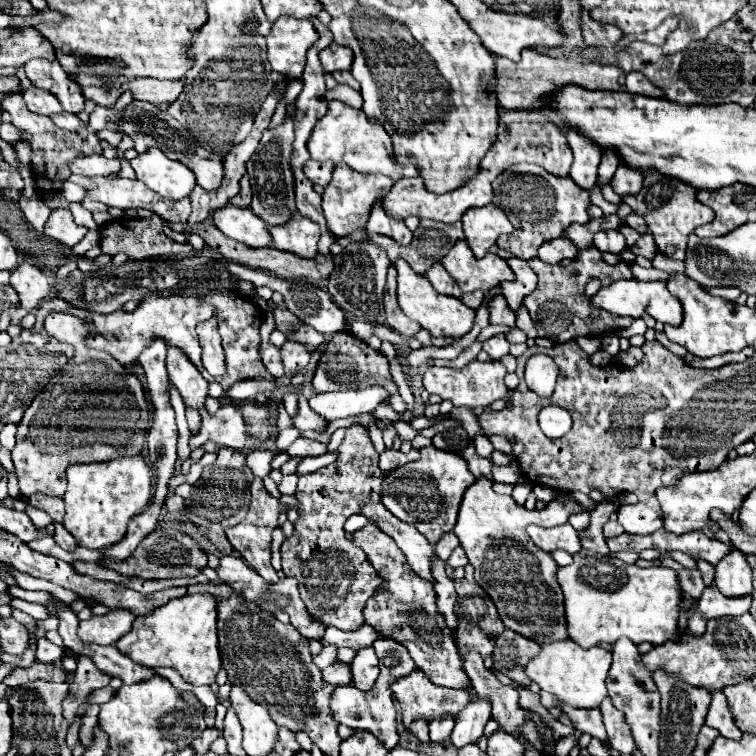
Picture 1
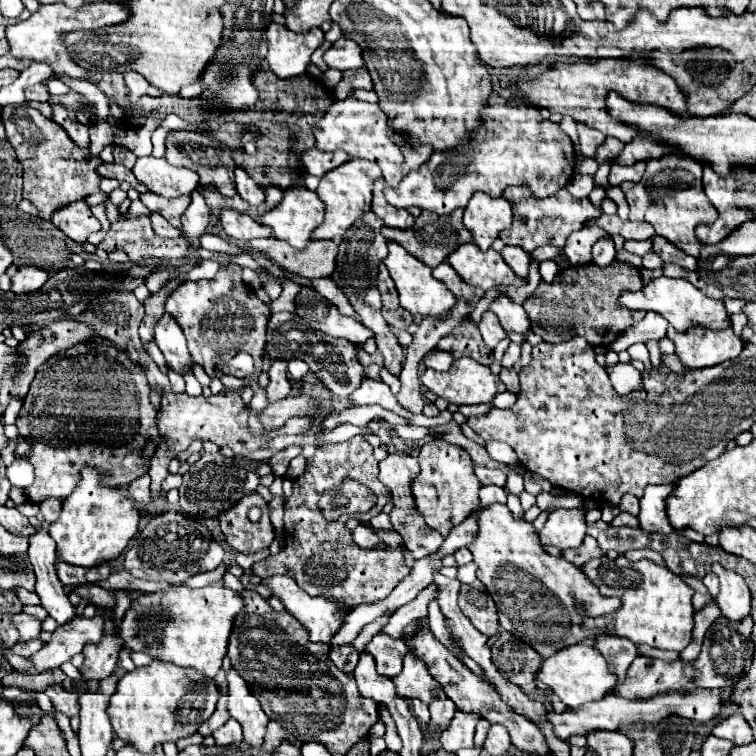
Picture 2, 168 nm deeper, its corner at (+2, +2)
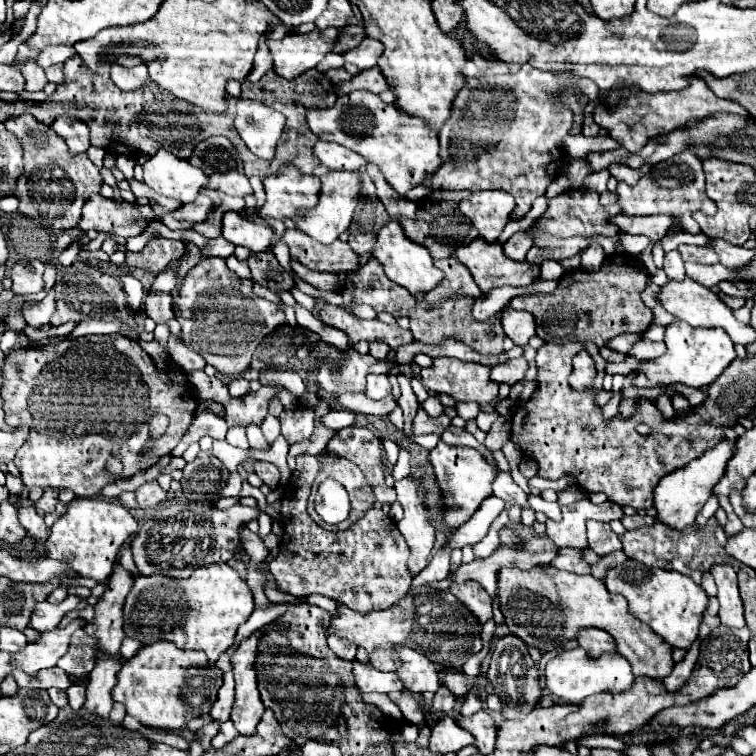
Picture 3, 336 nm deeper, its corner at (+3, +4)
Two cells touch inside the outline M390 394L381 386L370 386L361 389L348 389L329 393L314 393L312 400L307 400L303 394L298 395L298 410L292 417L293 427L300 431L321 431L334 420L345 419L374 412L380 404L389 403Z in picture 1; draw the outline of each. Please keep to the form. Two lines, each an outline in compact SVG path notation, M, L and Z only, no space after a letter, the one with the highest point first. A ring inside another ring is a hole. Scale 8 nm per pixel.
M370 386L361 389L348 389L329 393L314 393L309 404L315 413L326 420L327 423L332 423L334 420L345 419L358 416L359 414L368 414L374 412L380 404L389 403L390 394L381 386Z
M299 393L298 395L298 410L294 417L291 418L293 427L296 427L300 431L321 431L328 423L326 420L323 420L318 413L315 413L303 394Z

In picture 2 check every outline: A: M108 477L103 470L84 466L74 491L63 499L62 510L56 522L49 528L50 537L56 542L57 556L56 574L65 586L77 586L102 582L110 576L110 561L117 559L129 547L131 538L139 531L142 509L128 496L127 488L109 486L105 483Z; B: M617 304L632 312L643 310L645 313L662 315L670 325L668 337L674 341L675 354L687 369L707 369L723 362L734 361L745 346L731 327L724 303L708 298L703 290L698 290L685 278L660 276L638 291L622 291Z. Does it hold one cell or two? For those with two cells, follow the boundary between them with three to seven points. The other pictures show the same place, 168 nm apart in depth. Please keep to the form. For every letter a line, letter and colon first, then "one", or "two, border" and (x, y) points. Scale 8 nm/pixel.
A: two, border (59, 559), (81, 566), (92, 566), (103, 560), (109, 561)
B: two, border (730, 327), (726, 326), (722, 329), (714, 330), (696, 325), (684, 331), (670, 328)

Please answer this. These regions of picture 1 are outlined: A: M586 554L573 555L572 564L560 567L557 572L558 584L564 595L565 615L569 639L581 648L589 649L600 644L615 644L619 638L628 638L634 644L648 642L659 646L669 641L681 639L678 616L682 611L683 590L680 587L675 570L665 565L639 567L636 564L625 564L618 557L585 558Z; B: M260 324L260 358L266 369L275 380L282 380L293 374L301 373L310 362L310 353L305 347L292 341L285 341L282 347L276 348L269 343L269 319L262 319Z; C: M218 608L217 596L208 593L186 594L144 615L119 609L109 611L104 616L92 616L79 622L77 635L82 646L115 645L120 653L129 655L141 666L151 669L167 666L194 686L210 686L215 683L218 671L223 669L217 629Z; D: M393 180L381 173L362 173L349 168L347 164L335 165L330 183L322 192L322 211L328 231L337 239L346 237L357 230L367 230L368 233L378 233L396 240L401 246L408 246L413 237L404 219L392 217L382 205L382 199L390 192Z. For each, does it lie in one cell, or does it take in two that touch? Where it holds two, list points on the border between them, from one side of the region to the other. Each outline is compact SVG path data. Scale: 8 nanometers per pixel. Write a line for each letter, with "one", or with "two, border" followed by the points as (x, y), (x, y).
A: one
B: two, border (280, 348), (280, 361), (283, 371), (287, 376)
C: two, border (136, 615), (129, 630), (115, 644)
D: two, border (381, 199), (379, 198), (371, 206), (365, 226), (366, 229)

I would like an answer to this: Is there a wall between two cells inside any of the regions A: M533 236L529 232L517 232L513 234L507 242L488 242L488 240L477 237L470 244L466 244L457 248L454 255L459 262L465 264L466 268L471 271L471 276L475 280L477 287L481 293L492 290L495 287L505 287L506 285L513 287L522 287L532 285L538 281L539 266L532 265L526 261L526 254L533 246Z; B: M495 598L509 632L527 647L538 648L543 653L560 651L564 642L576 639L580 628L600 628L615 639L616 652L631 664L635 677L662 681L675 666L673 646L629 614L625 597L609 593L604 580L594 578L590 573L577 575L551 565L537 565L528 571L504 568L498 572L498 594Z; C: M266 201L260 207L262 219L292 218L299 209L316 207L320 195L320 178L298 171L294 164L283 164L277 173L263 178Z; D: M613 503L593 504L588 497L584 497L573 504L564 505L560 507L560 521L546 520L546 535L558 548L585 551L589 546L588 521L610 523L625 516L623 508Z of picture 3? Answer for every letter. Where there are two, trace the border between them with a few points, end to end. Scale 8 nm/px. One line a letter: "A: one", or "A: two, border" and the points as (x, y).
A: two, border (503, 245), (502, 250), (510, 259), (525, 261)
B: one
C: one
D: one

